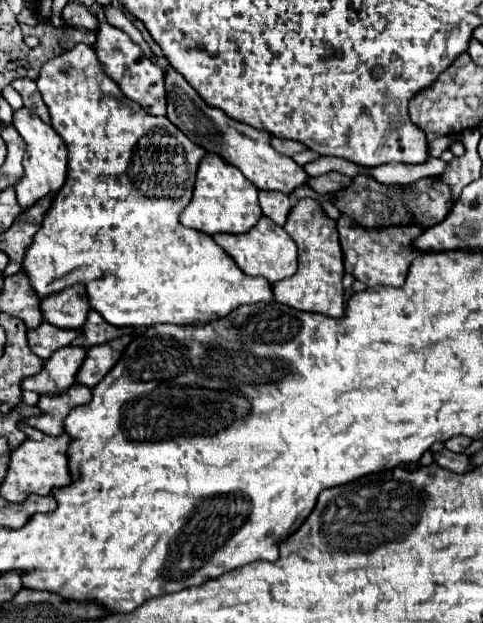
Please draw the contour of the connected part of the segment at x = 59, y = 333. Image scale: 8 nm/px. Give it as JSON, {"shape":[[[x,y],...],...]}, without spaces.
{"shape":[[[42,322],[38,328],[28,330],[28,344],[36,356],[42,360],[48,360],[58,348],[68,346],[80,330],[68,330],[68,328],[56,328],[48,322]]]}

